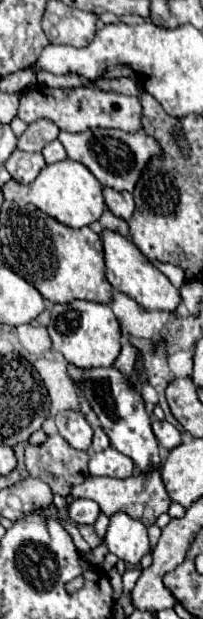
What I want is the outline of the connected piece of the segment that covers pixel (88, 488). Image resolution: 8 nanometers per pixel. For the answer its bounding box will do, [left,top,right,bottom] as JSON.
[71,470,171,526]

